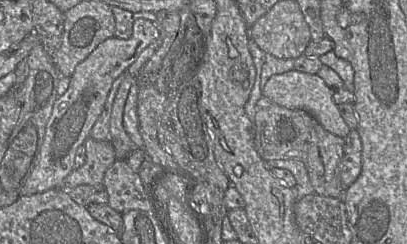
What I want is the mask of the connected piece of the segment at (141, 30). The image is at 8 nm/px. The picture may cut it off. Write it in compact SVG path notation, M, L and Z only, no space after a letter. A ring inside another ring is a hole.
M137 19L134 21L132 36L129 39L120 39L116 36L106 39L76 66L67 91L54 102L38 161L21 187L20 196L62 187L63 181L74 169L78 147L89 138L92 127L103 111L114 80L128 69L145 48L159 38L159 34L153 21Z

